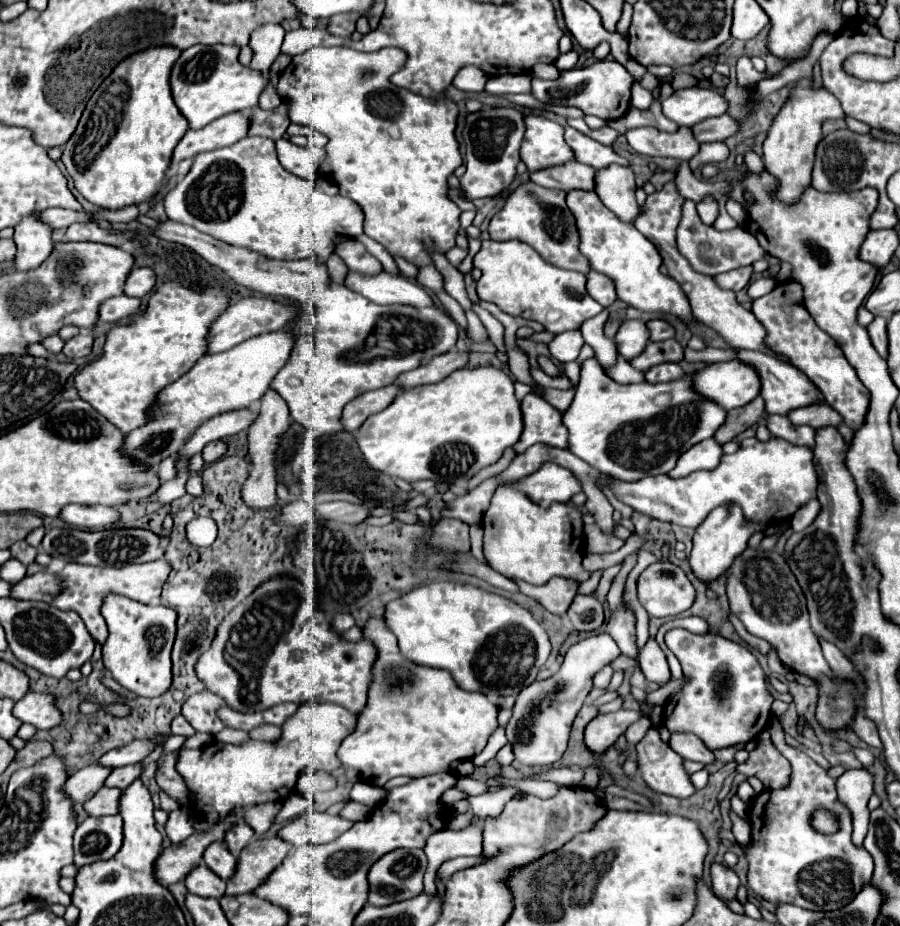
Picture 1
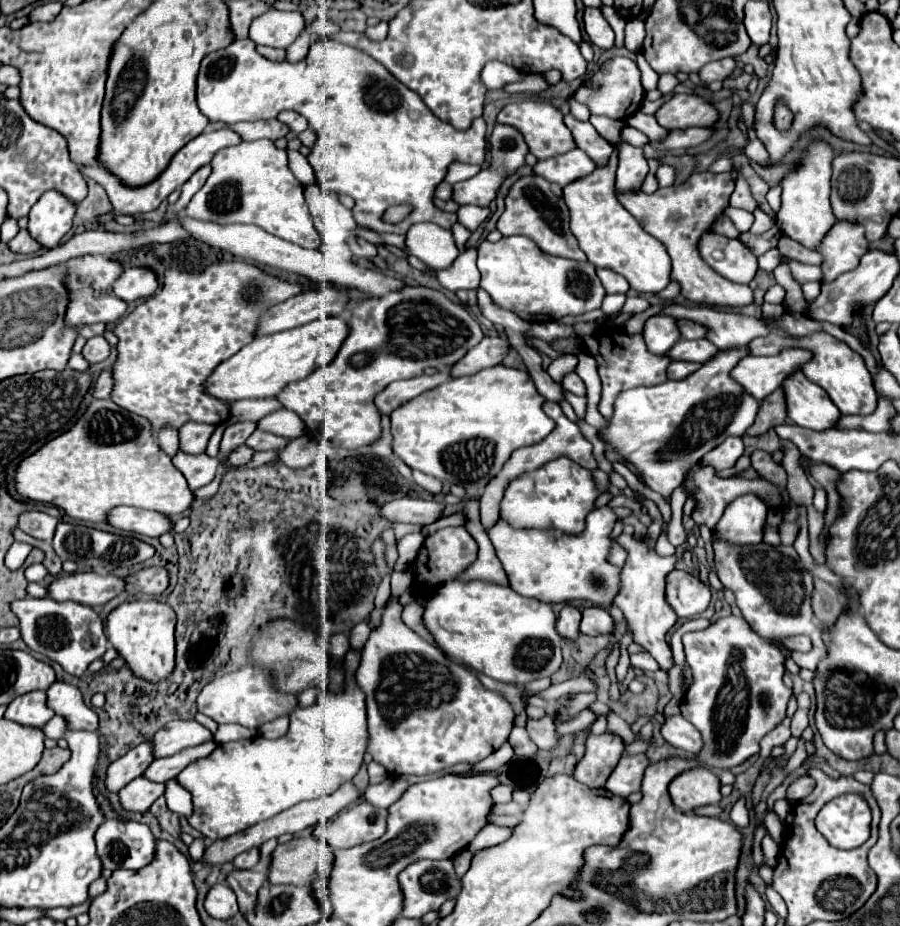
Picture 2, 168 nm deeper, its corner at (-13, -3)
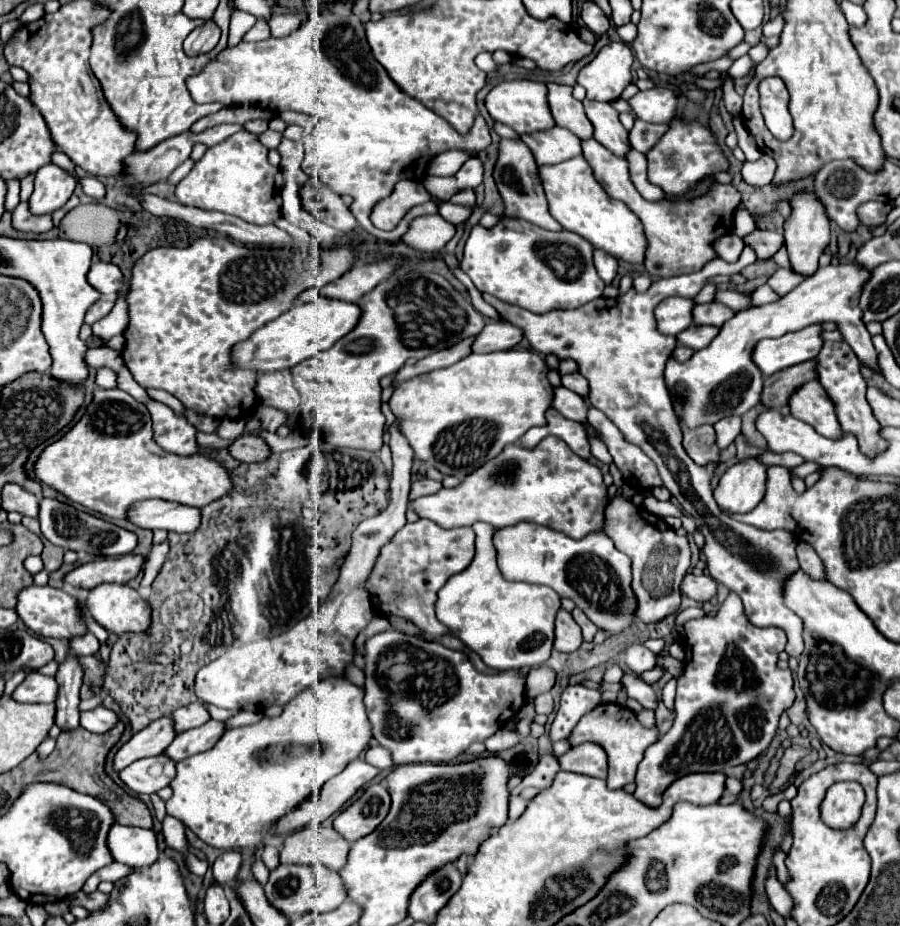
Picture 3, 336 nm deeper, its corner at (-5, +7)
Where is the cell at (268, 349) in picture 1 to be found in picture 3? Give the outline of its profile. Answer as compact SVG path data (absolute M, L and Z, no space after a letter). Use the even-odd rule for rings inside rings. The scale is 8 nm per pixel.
M315 297L309 303L291 307L281 317L269 321L261 329L257 329L245 343L239 343L237 349L233 349L233 361L241 369L257 369L259 373L293 367L293 365L313 357L317 351L329 349L335 341L339 341L343 335L347 335L357 325L361 313L363 311L357 303Z

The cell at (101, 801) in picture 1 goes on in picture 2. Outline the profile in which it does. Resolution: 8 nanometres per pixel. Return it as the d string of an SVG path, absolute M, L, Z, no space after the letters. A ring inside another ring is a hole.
M133 779L127 787L119 791L119 803L125 811L147 811L151 803L165 793L165 783L153 783L149 779Z

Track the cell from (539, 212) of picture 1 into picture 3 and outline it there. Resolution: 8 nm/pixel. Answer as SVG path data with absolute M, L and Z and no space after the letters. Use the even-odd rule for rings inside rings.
M501 139L499 141L499 159L497 159L493 177L497 181L501 197L505 201L507 217L525 219L525 221L539 225L543 229L549 229L549 231L561 231L561 225L549 213L535 157L533 157L533 153L529 153L529 147L521 139Z

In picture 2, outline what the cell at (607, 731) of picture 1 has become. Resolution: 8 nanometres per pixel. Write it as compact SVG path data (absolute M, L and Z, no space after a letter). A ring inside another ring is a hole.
M617 733L589 735L585 743L585 755L577 763L573 777L587 787L605 787L607 777L619 763L625 743Z

